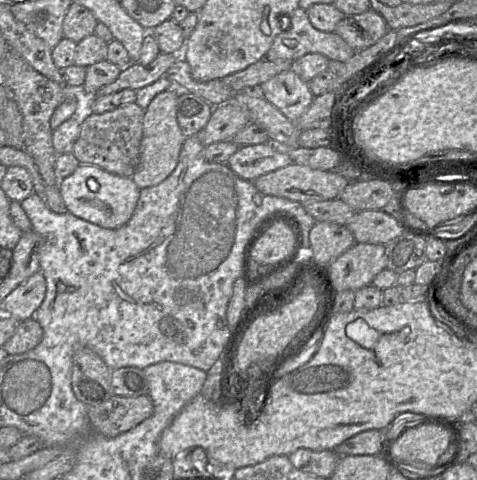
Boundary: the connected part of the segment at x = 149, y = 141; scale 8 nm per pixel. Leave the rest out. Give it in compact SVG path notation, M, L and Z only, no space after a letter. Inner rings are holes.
M168 89L157 94L145 109L139 163L132 176L140 189L160 184L177 166L185 140L177 122L177 99L178 90Z

